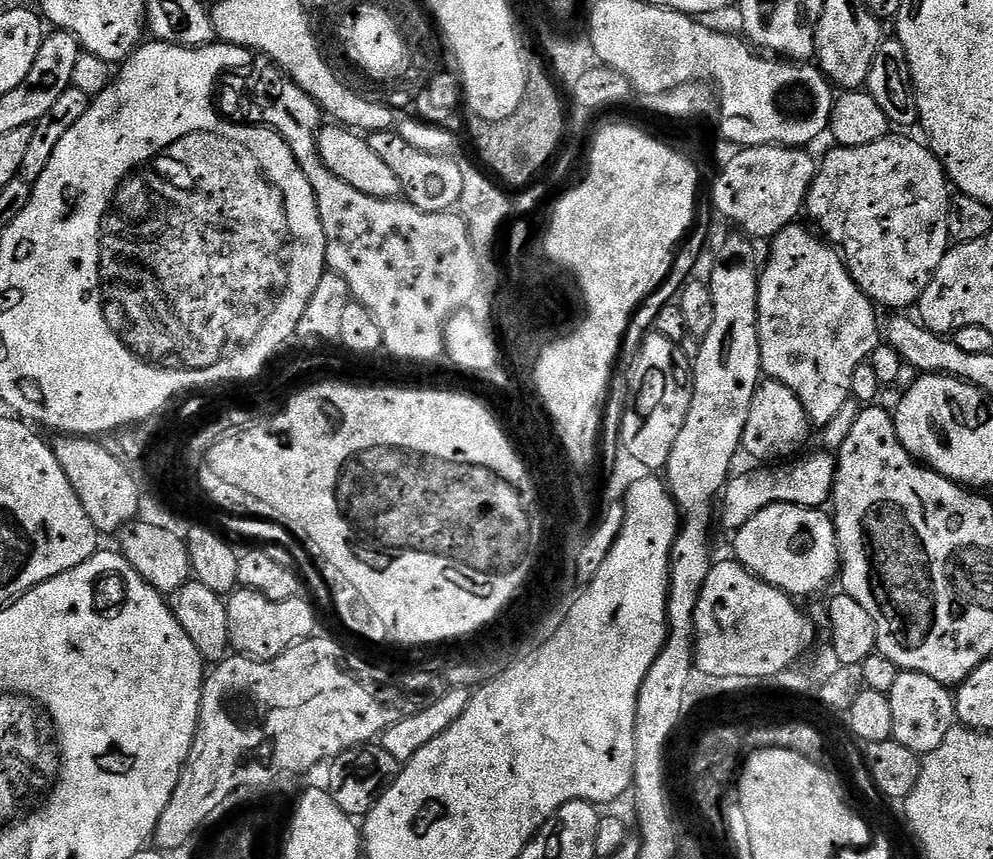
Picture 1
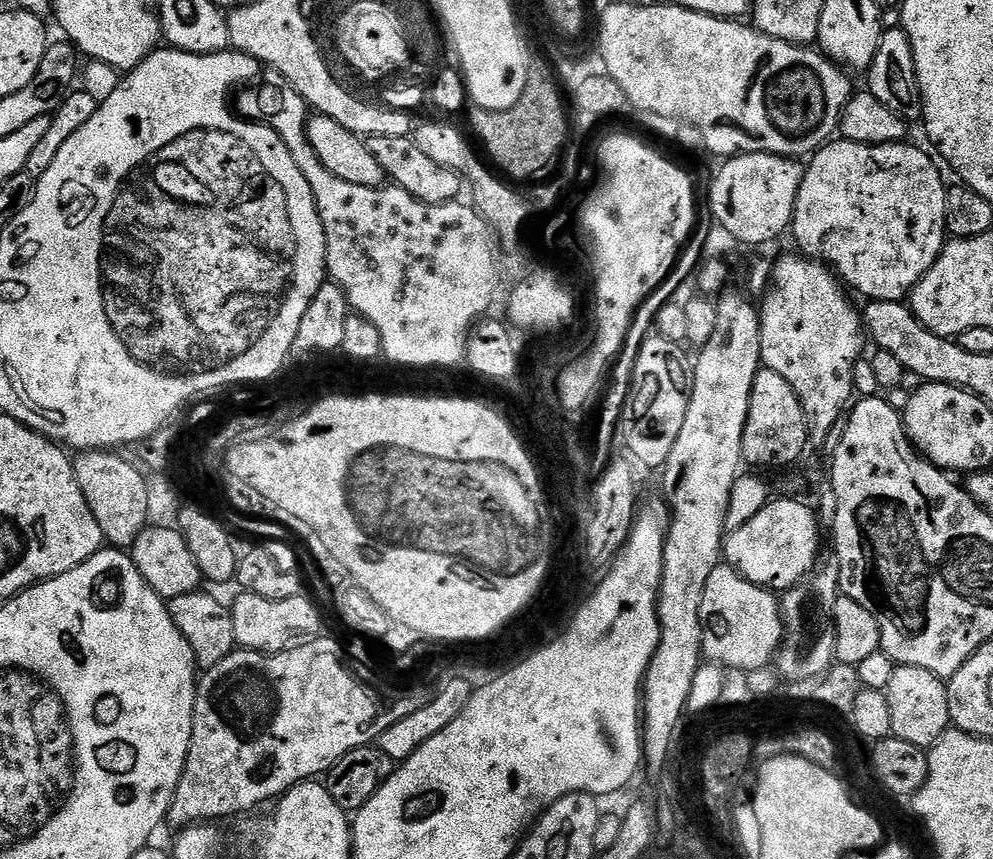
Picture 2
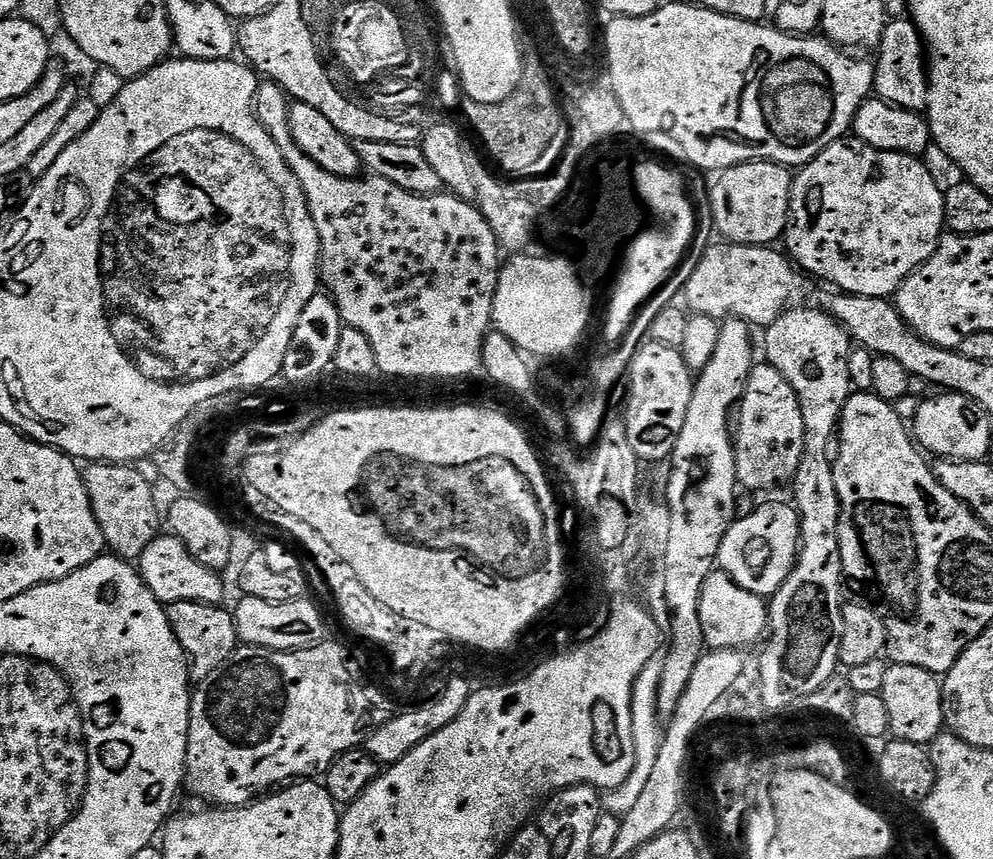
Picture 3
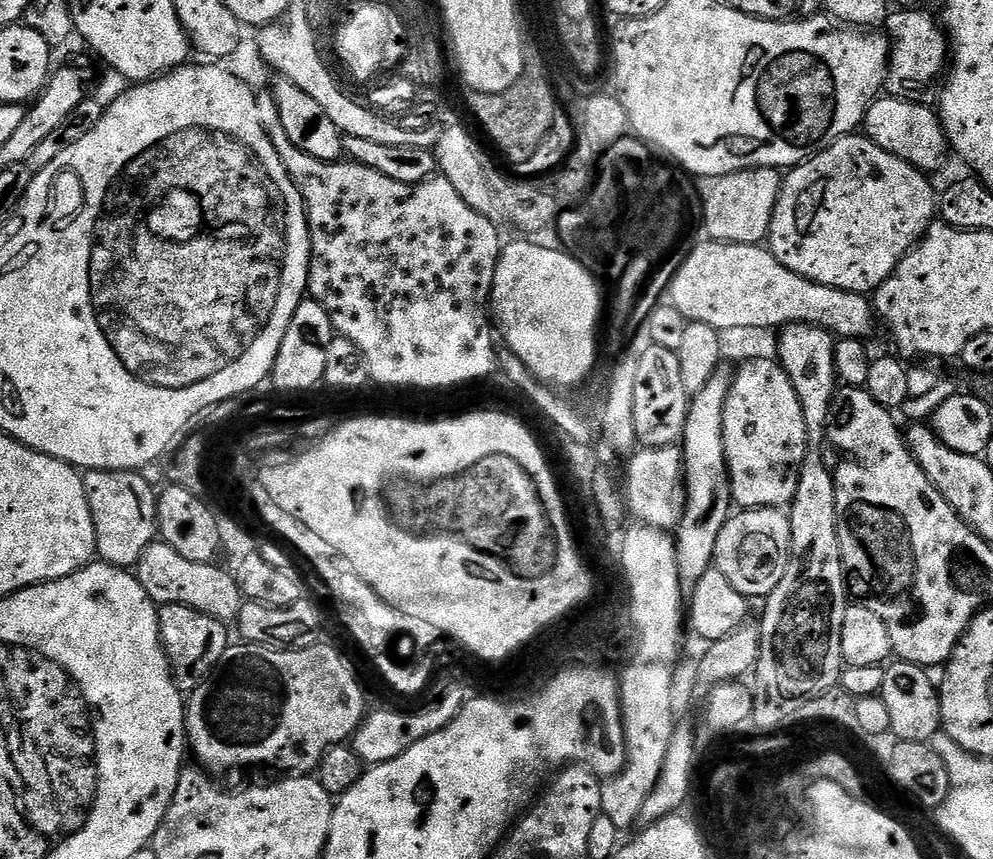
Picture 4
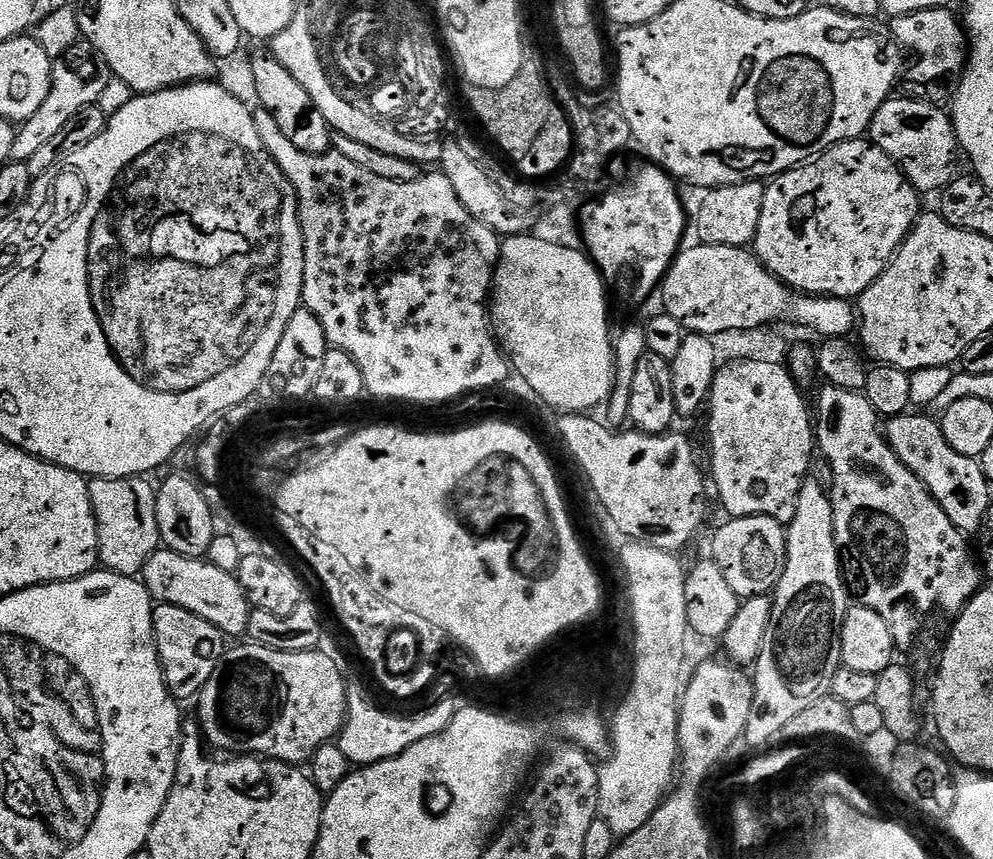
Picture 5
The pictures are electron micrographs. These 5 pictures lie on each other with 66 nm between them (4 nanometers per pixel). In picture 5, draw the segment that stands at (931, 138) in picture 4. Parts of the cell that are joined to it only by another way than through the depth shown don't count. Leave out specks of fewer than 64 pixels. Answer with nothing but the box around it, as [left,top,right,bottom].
[870,98,961,194]

